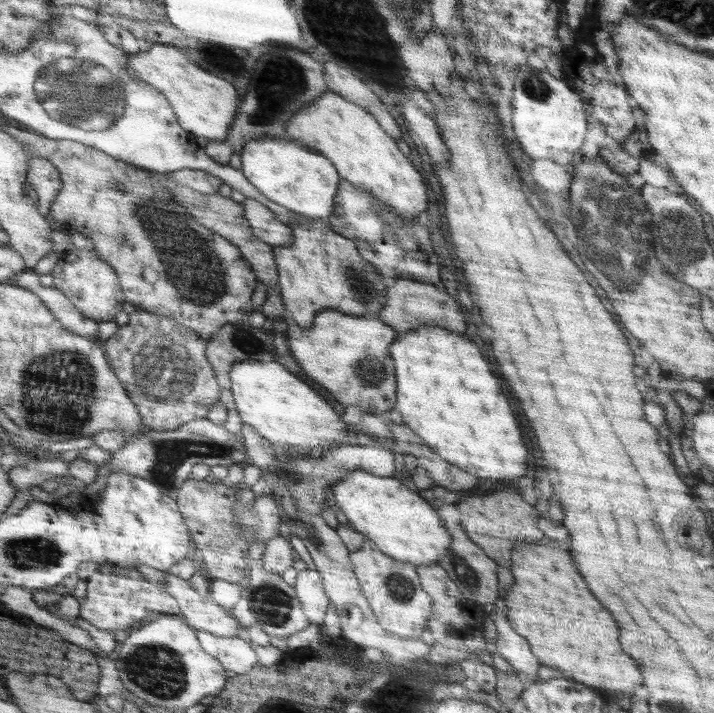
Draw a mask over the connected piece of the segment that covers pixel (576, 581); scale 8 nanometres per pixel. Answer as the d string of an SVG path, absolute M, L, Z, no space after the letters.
M547 537L540 542L518 541L511 550L511 559L514 566L510 566L510 572L514 576L514 584L504 591L502 598L508 607L508 622L518 635L524 636L532 652L544 662L550 664L550 668L556 668L564 672L566 676L596 688L618 688L612 692L634 692L642 684L642 676L638 670L638 664L622 652L618 642L618 626L612 618L612 614L600 606L600 602L590 594L586 588L586 582L582 582L582 576L578 574L570 554L568 554L569 541L552 541Z

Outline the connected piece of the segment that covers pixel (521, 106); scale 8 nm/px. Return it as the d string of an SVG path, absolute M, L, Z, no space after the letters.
M526 64L518 66L516 73L512 99L512 126L524 152L532 160L548 158L558 164L567 165L572 163L584 144L587 127L587 114L584 110L584 102L582 102L581 96L568 87L563 79L557 80L547 70L539 70Z

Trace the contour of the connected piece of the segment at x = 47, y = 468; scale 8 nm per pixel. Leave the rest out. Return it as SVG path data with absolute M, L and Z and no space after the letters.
M64 459L36 460L30 464L15 466L9 473L9 482L20 492L28 492L40 482L67 473L68 463Z

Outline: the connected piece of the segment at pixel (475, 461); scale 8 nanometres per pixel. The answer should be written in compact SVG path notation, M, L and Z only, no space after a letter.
M424 325L398 336L389 346L398 386L394 408L436 454L500 484L526 472L528 452L518 422L476 344L446 328Z

